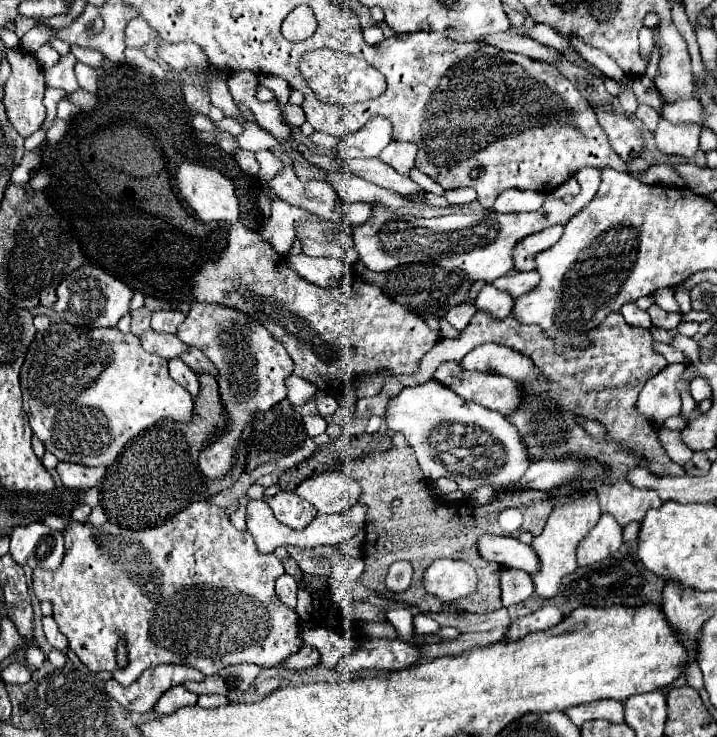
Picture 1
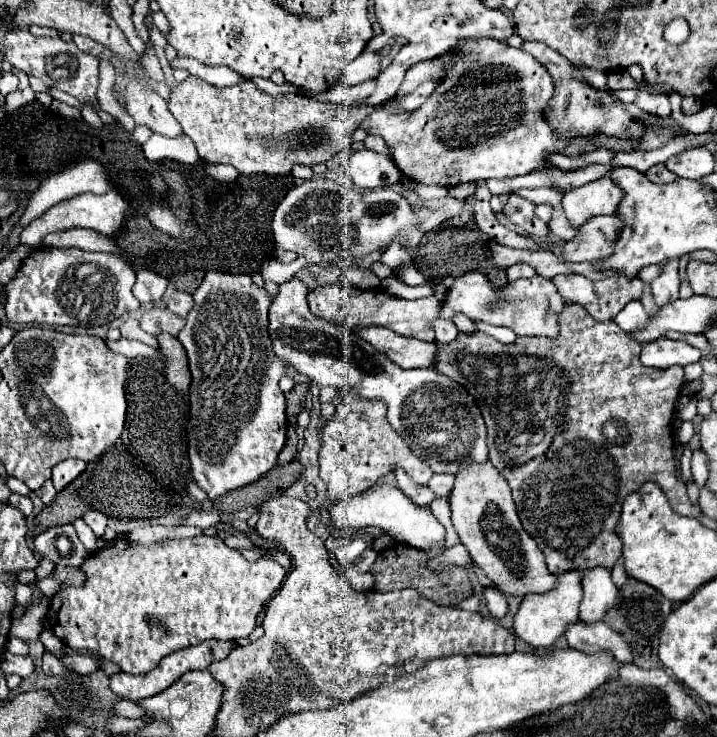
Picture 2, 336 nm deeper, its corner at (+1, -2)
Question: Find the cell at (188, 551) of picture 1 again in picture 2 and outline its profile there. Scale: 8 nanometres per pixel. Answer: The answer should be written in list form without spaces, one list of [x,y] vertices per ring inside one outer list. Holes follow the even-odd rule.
[[[196,535],[174,539],[168,545],[140,545],[132,541],[112,541],[102,551],[92,553],[80,567],[86,573],[84,587],[64,587],[52,599],[48,623],[54,635],[70,649],[88,649],[102,659],[114,661],[124,673],[142,675],[152,671],[162,657],[172,651],[198,645],[208,639],[234,641],[248,637],[256,627],[256,615],[280,589],[286,569],[262,557],[246,561],[236,549],[226,547],[220,537]]]

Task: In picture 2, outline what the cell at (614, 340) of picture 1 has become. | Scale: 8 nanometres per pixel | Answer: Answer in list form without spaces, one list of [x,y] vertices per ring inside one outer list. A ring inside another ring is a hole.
[[[566,305],[566,311],[562,311],[562,319],[560,319],[560,327],[562,327],[562,335],[558,339],[546,339],[546,337],[518,337],[516,343],[512,345],[502,345],[500,341],[496,341],[490,335],[484,333],[474,333],[474,335],[466,335],[460,333],[458,339],[446,347],[437,344],[437,354],[434,367],[440,373],[462,383],[470,395],[474,397],[478,409],[484,415],[486,427],[488,427],[488,457],[494,463],[494,467],[498,467],[498,471],[506,477],[506,481],[510,483],[512,489],[512,497],[520,515],[520,521],[524,525],[524,529],[528,531],[528,535],[538,543],[538,547],[544,551],[546,555],[546,563],[550,573],[554,575],[562,575],[566,571],[578,569],[580,573],[584,573],[586,569],[592,567],[606,567],[612,569],[614,563],[618,561],[618,557],[622,555],[622,541],[620,537],[616,537],[614,527],[620,519],[620,509],[622,503],[626,499],[626,495],[630,495],[632,491],[636,491],[642,483],[646,481],[654,481],[656,485],[660,485],[660,489],[666,493],[670,505],[674,507],[676,513],[688,513],[690,517],[698,517],[700,515],[700,507],[692,505],[688,495],[686,495],[686,485],[682,485],[682,479],[676,473],[676,461],[674,461],[674,439],[672,439],[672,421],[674,421],[674,413],[676,413],[676,399],[680,397],[680,387],[684,383],[684,369],[674,365],[668,369],[652,369],[652,367],[642,367],[640,363],[640,347],[636,343],[632,343],[632,339],[628,337],[628,333],[624,333],[614,321],[596,321],[590,315],[586,315],[584,307]],[[482,357],[494,357],[494,383],[480,383],[482,381]]]

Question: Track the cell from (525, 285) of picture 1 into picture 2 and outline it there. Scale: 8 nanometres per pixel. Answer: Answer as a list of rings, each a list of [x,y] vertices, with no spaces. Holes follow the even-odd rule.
[[[558,275],[554,285],[562,291],[562,297],[582,305],[596,321],[612,319],[612,313],[620,313],[628,301],[642,295],[642,281],[628,279],[626,275],[602,281],[590,281],[582,275]]]

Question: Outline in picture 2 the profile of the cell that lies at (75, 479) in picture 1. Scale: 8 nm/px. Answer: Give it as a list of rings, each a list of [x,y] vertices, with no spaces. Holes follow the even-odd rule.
[[[66,459],[62,463],[58,463],[52,471],[52,483],[56,487],[56,491],[62,491],[68,483],[72,483],[82,471],[86,469],[86,463],[80,459]]]

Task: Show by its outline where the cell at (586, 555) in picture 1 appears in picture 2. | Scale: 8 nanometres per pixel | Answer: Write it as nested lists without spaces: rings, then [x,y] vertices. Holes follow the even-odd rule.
[[[594,567],[590,575],[582,577],[584,599],[580,603],[580,619],[584,623],[598,623],[606,615],[608,609],[614,607],[618,589],[610,579],[610,571],[602,571],[602,567]]]

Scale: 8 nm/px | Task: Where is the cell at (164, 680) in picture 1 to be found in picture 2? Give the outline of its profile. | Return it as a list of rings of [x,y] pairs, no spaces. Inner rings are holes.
[[[212,639],[212,641],[206,641],[206,643],[200,643],[196,647],[186,647],[186,649],[180,649],[180,651],[174,651],[170,655],[166,655],[162,659],[162,663],[152,669],[150,673],[146,675],[130,675],[130,673],[118,673],[118,675],[112,675],[110,677],[110,689],[114,691],[114,695],[122,697],[122,699],[130,699],[130,701],[140,701],[144,697],[152,697],[164,689],[168,689],[174,681],[178,681],[186,671],[194,671],[194,669],[208,669],[210,663],[214,661],[222,661],[226,659],[226,655],[232,651],[234,643],[232,641],[218,641],[218,639]]]

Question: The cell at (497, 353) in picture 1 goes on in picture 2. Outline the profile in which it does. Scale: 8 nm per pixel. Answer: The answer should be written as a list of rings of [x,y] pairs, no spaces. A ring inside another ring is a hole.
[[[434,319],[432,329],[436,331],[436,341],[442,345],[452,343],[452,339],[458,337],[458,329],[450,319]]]

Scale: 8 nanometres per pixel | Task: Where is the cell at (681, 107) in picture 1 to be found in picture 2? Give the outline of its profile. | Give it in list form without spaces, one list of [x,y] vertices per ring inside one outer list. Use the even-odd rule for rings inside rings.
[[[638,91],[636,97],[636,105],[654,117],[670,117],[672,109],[670,109],[670,99],[668,95],[656,95],[656,93],[648,93],[648,91]]]

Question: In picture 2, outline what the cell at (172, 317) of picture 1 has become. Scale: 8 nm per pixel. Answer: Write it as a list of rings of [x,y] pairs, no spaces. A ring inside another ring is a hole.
[[[174,291],[168,299],[168,309],[174,311],[176,315],[180,315],[180,317],[186,317],[192,307],[194,307],[194,299],[186,291]]]

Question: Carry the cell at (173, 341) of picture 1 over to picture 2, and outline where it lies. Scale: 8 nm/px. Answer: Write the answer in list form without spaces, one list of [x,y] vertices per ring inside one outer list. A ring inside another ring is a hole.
[[[126,319],[126,321],[120,325],[120,333],[122,333],[122,337],[126,337],[126,339],[136,339],[136,341],[142,341],[142,343],[146,343],[146,345],[150,345],[150,347],[158,347],[156,337],[150,335],[150,333],[146,333],[146,331],[142,331],[136,319]]]

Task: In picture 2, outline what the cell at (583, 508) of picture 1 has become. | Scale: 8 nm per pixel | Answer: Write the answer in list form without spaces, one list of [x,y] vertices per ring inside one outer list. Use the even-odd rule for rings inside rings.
[[[578,571],[570,575],[558,575],[558,587],[546,595],[528,595],[522,599],[520,609],[514,617],[514,635],[520,637],[530,647],[552,647],[566,629],[578,621],[578,605],[582,601],[582,583]]]

